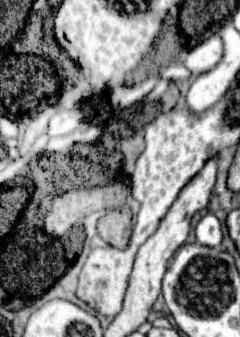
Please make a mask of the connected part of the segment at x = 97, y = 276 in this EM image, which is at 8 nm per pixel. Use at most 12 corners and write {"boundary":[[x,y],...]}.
{"boundary":[[93,249],[77,297],[99,315],[121,311],[135,253]]}

